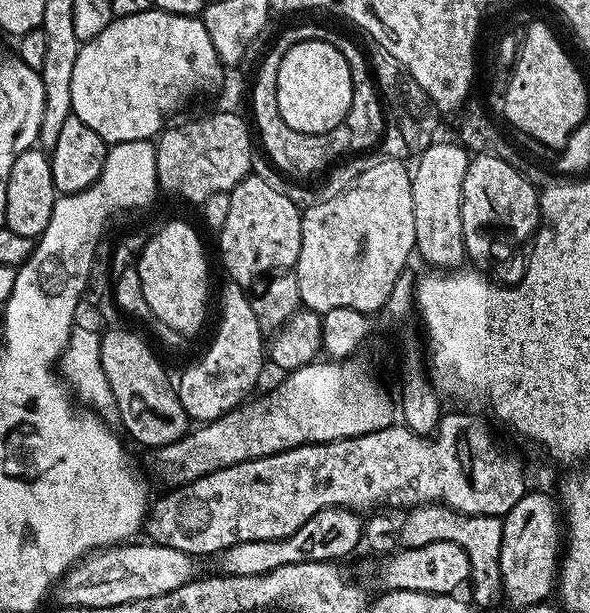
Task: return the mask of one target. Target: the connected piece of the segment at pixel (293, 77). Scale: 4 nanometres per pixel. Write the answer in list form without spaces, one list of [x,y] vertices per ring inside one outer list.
[[[318,39],[296,43],[284,53],[275,88],[284,124],[296,132],[323,134],[341,126],[352,104],[352,72],[347,60],[332,44]]]

